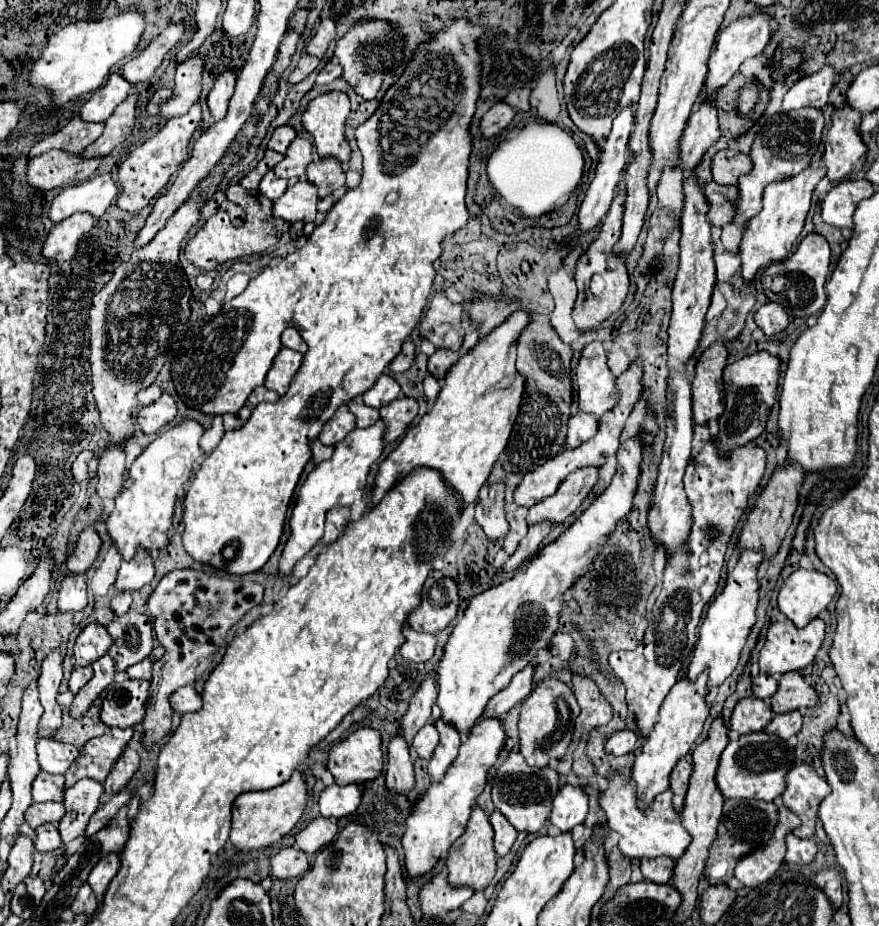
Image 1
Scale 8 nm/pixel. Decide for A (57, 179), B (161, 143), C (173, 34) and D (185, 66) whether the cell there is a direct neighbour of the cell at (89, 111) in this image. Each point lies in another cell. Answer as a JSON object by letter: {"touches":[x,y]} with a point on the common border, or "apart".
{"A":"apart","B":"apart","C":{"touches":[125,78]},"D":"apart"}

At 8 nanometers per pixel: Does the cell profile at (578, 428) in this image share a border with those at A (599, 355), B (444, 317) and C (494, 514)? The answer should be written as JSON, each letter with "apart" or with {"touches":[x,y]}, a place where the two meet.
{"A":{"touches":[590,413]},"B":"apart","C":"apart"}

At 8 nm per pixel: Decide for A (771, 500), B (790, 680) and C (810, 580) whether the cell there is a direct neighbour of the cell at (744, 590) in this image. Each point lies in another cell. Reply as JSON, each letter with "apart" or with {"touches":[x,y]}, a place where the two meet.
{"A":{"touches":[754,551]},"B":"apart","C":"apart"}

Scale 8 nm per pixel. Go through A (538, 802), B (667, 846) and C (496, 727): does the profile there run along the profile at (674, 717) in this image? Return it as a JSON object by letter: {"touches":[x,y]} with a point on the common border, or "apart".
{"A":"apart","B":{"touches":[636,797]},"C":"apart"}

